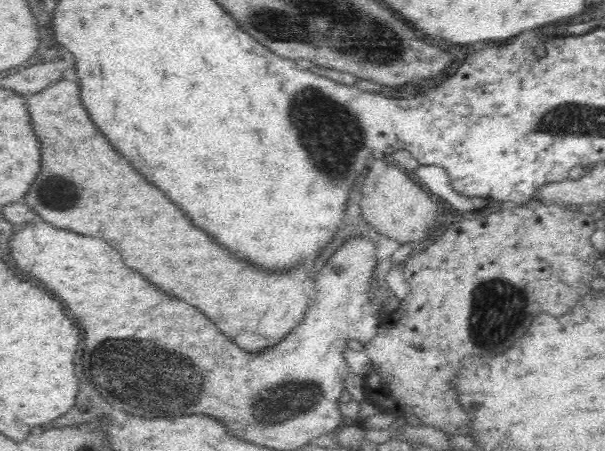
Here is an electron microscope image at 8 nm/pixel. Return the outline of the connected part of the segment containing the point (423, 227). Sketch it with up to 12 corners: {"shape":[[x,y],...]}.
{"shape":[[372,159],[364,220],[402,245],[425,240],[436,203],[405,170]]}

